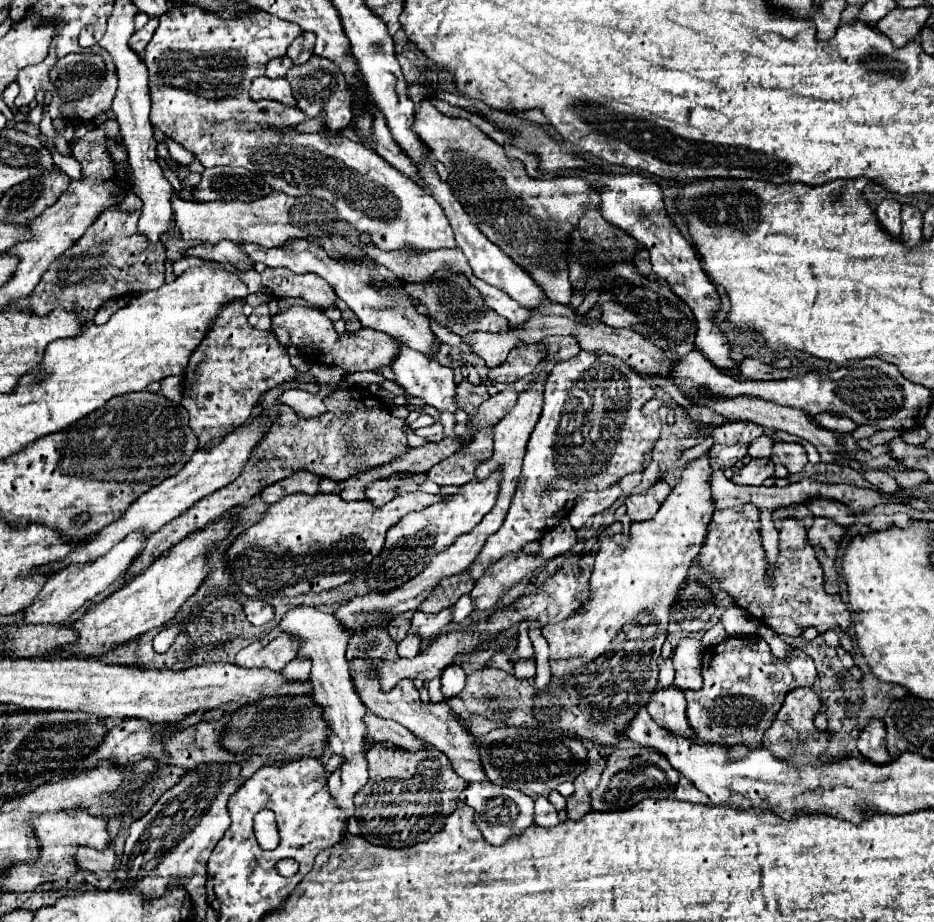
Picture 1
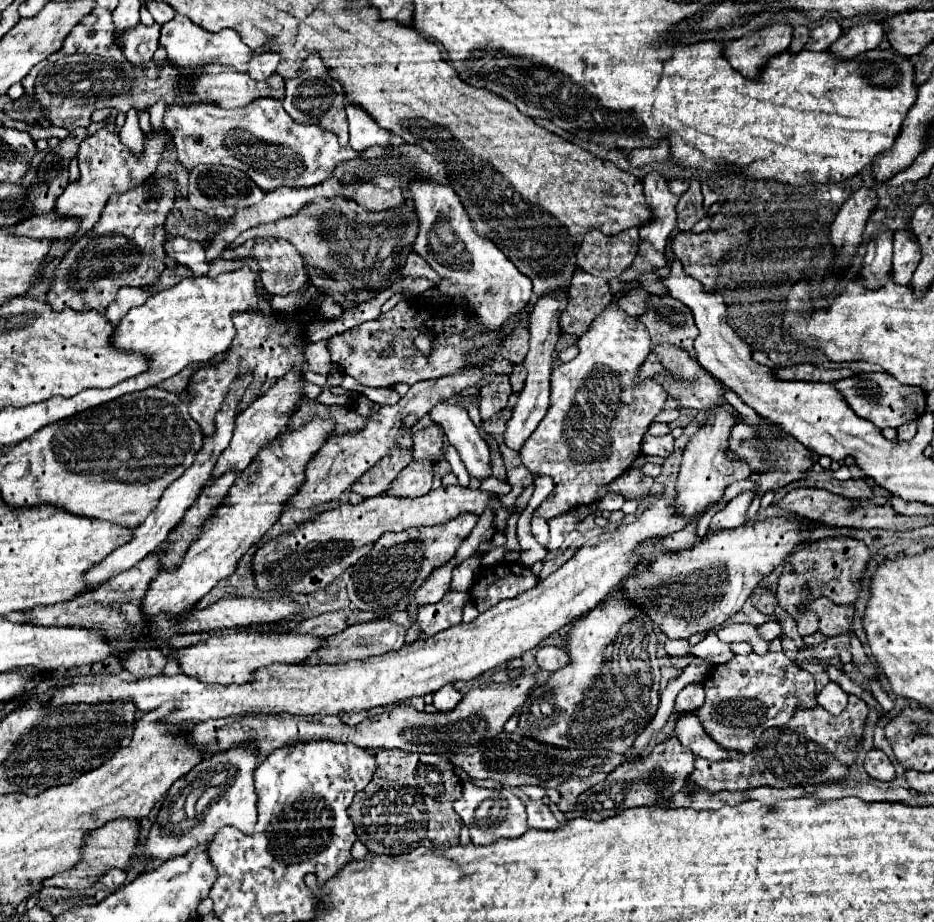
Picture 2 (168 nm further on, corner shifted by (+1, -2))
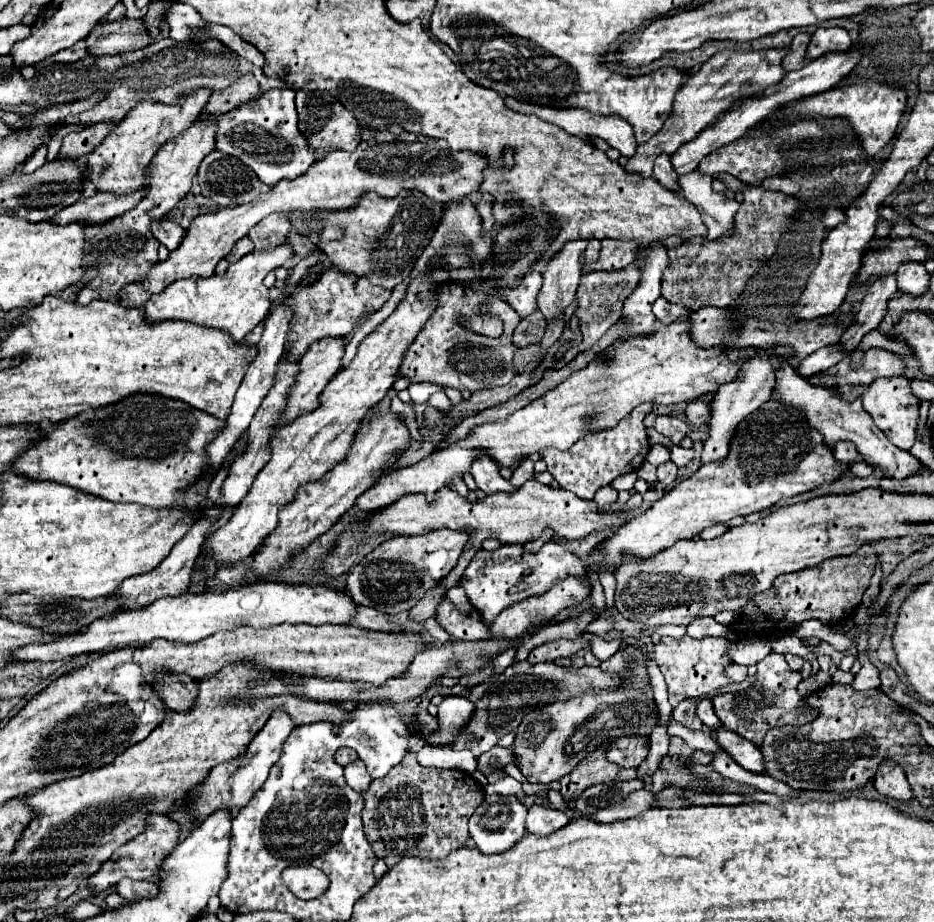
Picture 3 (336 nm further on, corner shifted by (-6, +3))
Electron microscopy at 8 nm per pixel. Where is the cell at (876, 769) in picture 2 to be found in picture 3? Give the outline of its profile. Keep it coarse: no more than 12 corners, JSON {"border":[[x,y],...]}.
{"border":[[884,762],[874,788],[886,798],[912,800],[904,770]]}

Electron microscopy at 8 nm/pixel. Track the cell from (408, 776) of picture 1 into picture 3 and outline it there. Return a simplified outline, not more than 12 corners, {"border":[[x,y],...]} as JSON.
{"border":[[398,764],[364,792],[378,858],[446,858],[484,800],[462,770]]}

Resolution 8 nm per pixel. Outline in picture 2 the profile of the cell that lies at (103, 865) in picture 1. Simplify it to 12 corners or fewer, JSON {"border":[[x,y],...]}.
{"border":[[109,869],[99,877],[109,889],[125,883],[127,873],[123,869]]}

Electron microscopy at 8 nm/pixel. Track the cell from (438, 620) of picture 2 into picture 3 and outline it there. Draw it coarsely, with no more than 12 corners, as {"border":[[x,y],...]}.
{"border":[[448,598],[438,624],[456,640],[490,640],[490,628],[460,614]]}

